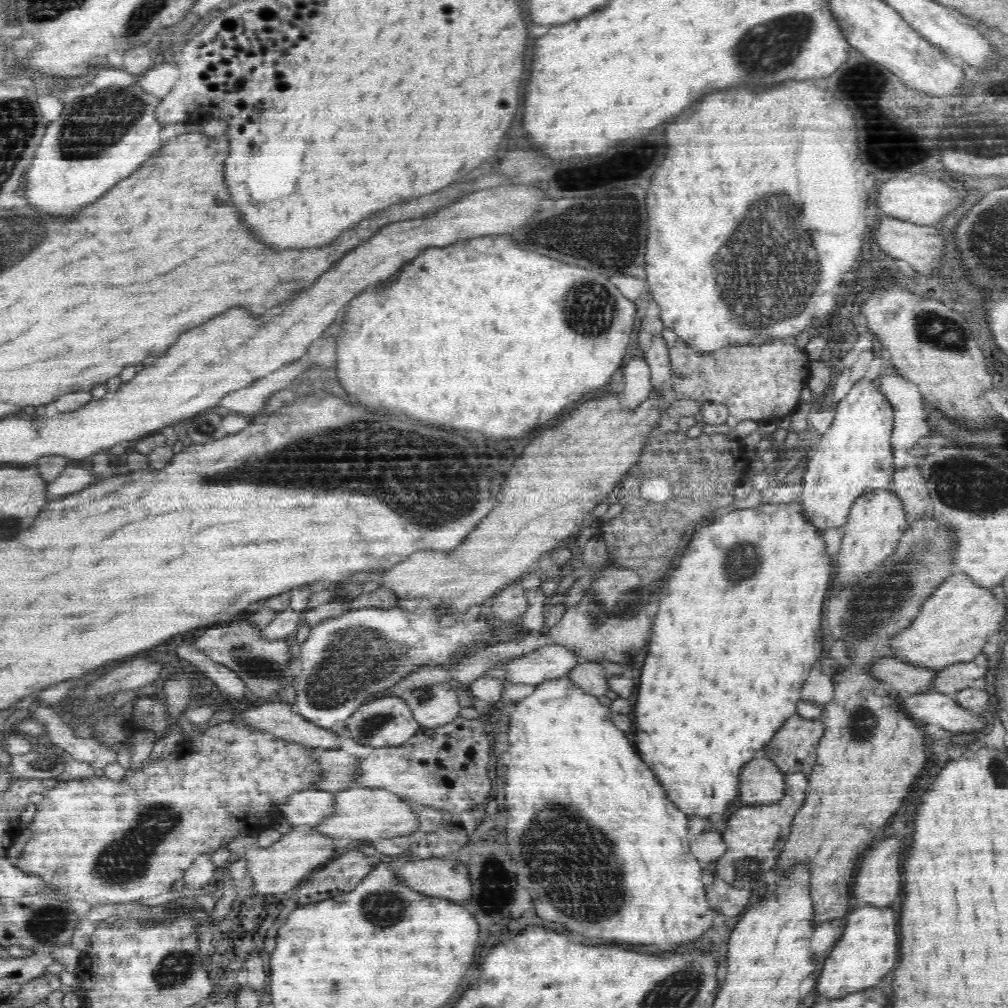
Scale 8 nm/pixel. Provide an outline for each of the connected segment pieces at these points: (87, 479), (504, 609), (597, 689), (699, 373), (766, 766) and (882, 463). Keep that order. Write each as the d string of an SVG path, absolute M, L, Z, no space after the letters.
M91 465L69 466L64 469L64 472L52 481L48 486L48 498L53 499L56 496L62 496L62 494L70 494L70 492L78 492L90 484L96 482L96 472L91 468Z
M520 581L500 589L492 598L491 614L504 621L512 621L522 616L529 606L526 591Z
M588 661L580 663L574 670L571 670L568 676L572 677L584 688L584 691L588 691L596 696L606 695L610 692L610 680L611 676L608 673L608 669L603 665L602 661Z
M768 336L764 342L744 346L730 344L710 350L698 349L684 338L676 338L669 348L671 358L673 388L682 399L710 400L721 402L727 407L729 415L738 420L751 419L757 422L775 421L792 414L798 404L799 395L810 376L811 362L806 349L800 348L797 336Z
M766 758L748 760L738 772L735 800L740 805L771 803L783 795L782 773Z
M862 376L838 401L830 428L821 436L816 450L808 453L806 476L802 477L801 498L808 516L820 528L842 524L854 498L868 488L884 487L896 470L892 450L894 408L878 378Z

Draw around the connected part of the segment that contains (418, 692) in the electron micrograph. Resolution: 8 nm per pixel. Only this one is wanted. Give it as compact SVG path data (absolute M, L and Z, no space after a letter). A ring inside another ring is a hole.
M436 681L416 687L407 703L420 726L435 727L446 724L460 715L456 687L449 682Z

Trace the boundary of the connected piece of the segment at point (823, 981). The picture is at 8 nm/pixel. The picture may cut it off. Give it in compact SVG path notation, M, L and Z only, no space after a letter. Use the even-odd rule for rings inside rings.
M863 903L860 908L854 908L848 916L848 924L842 938L838 940L834 952L822 966L822 974L818 978L820 994L832 998L866 986L874 986L878 978L882 978L890 968L896 966L898 946L900 946L898 914L892 906Z

